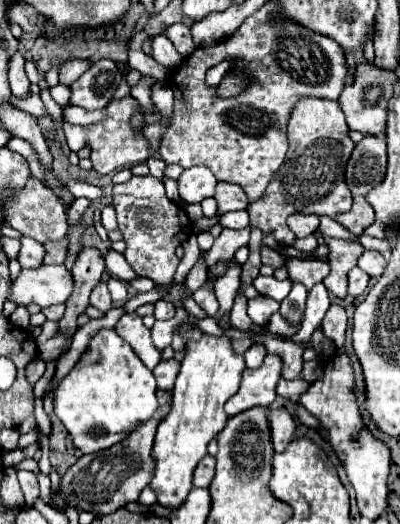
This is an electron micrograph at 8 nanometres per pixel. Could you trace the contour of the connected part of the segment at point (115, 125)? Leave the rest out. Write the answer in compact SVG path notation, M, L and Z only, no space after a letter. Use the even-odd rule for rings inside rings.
M127 95L127 97L119 99L119 101L111 101L105 109L107 109L109 119L105 119L101 123L95 123L95 125L89 125L89 127L69 125L69 123L65 123L65 119L61 119L61 125L63 125L65 137L67 137L69 149L71 151L79 151L83 145L89 145L91 147L93 169L99 171L99 173L103 173L103 175L105 173L113 173L117 169L123 169L127 165L135 165L135 163L147 161L147 157L149 157L149 145L143 139L141 129L139 129L139 133L133 133L133 129L129 125L129 117L131 117L133 109L141 109L137 105L137 101L131 95Z

